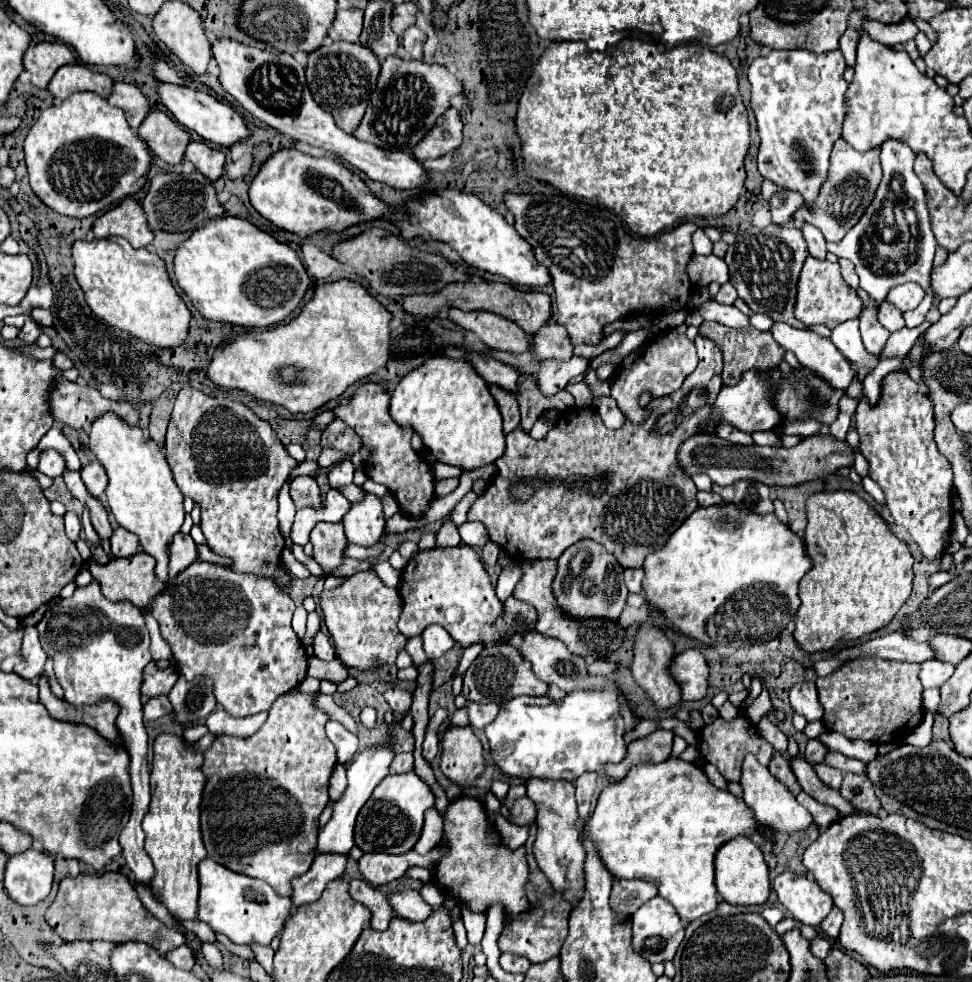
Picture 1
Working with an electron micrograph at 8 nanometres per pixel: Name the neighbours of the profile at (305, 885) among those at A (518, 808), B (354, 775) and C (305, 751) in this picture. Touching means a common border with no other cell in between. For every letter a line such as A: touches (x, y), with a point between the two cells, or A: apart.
A: apart
B: touches (332, 852)
C: touches (301, 875)

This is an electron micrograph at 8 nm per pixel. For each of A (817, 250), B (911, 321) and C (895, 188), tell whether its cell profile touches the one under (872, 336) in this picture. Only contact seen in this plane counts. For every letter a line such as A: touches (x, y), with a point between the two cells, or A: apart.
A: apart
B: apart
C: touches (868, 295)

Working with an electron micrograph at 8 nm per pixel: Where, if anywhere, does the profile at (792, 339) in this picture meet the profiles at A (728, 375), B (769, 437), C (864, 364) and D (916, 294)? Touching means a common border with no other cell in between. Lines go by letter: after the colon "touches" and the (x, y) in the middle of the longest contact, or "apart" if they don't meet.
A: touches (776, 341)
B: apart
C: touches (839, 350)
D: apart

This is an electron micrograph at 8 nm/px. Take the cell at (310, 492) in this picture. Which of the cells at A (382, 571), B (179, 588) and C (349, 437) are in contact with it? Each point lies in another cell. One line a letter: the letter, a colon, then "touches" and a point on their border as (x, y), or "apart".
A: apart
B: apart
C: apart

